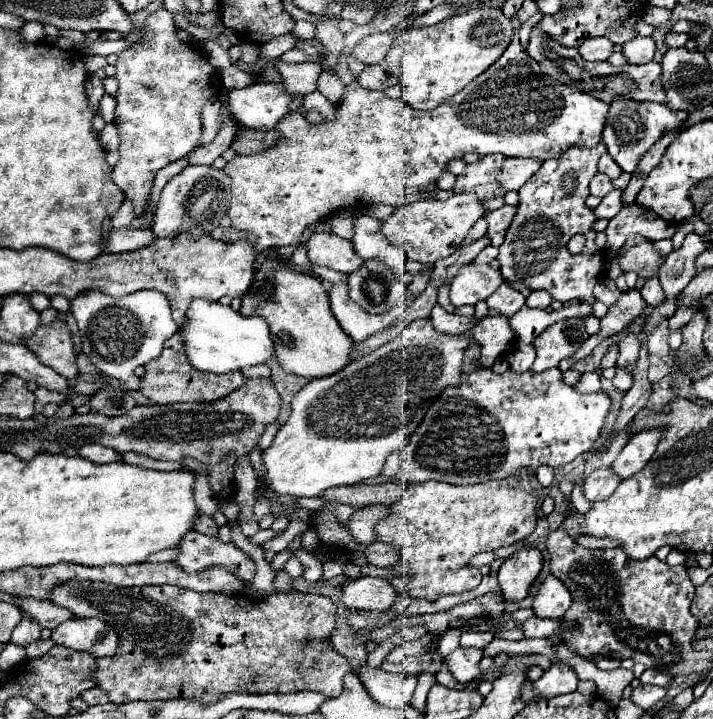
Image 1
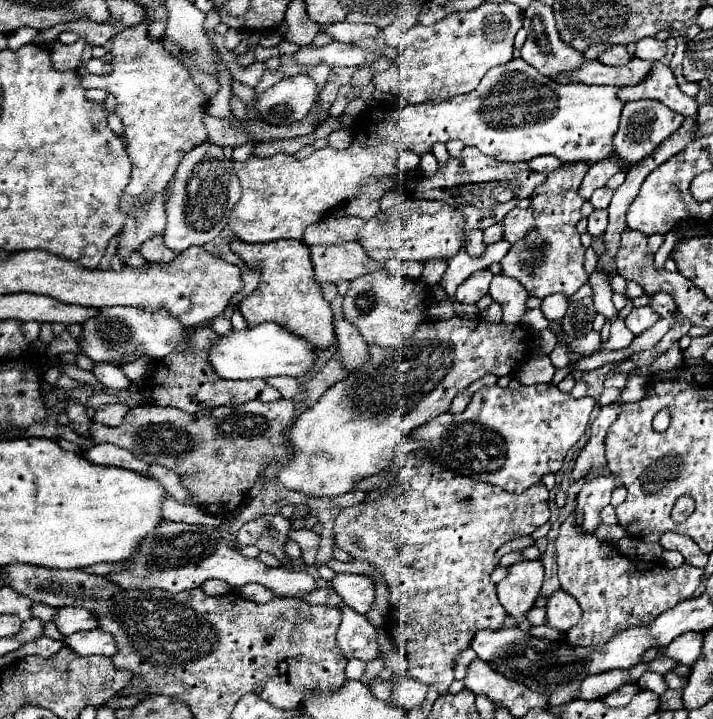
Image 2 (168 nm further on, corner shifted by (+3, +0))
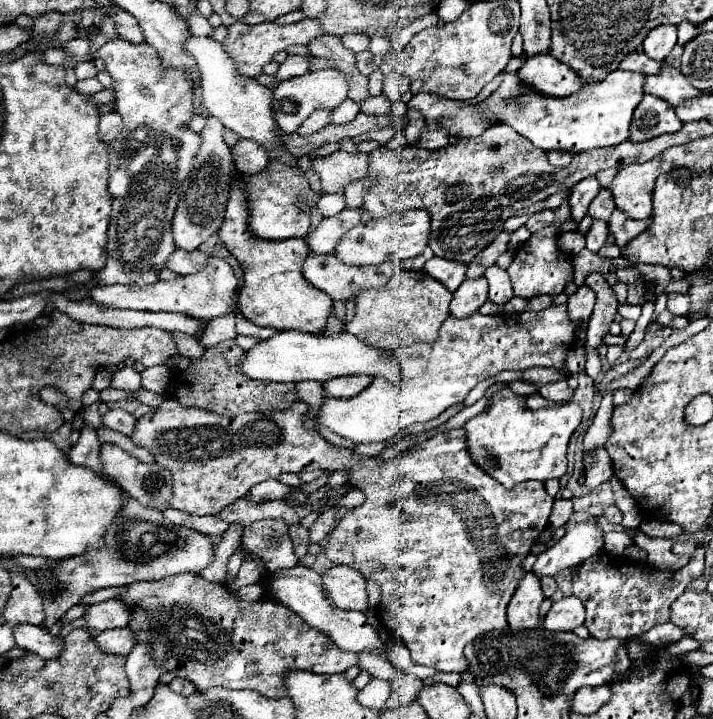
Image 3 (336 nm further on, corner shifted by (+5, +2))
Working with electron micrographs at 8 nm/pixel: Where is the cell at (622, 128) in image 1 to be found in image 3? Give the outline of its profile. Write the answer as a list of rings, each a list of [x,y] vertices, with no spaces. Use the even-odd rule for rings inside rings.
[[[645,95],[637,113],[633,115],[633,129],[631,137],[635,143],[659,137],[663,133],[677,133],[683,127],[681,119],[677,119],[673,105],[665,99]]]

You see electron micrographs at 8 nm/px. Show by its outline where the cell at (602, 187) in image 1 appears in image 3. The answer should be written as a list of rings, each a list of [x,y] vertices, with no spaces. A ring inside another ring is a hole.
[[[601,189],[599,195],[591,201],[587,215],[589,215],[591,219],[603,219],[603,221],[609,221],[613,209],[615,209],[615,205],[613,205],[613,195],[611,195],[607,189]]]

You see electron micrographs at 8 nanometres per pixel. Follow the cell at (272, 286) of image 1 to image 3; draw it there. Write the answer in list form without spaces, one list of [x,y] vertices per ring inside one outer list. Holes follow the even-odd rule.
[[[233,173],[233,185],[229,185],[229,199],[225,207],[225,221],[217,235],[229,249],[229,253],[241,263],[245,273],[245,283],[239,291],[239,311],[255,325],[283,329],[303,329],[309,333],[321,333],[325,329],[327,317],[331,315],[333,301],[329,295],[321,293],[309,285],[301,273],[301,265],[309,255],[309,245],[305,239],[261,239],[249,231],[249,205],[245,195],[243,173]]]

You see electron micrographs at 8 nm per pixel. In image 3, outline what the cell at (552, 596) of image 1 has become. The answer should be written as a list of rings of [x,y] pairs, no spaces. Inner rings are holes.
[[[563,597],[551,605],[543,619],[543,627],[549,631],[573,631],[585,621],[585,607],[577,597]]]

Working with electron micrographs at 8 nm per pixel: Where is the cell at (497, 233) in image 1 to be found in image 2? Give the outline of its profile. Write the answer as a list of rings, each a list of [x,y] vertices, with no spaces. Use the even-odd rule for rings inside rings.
[[[519,207],[511,209],[501,221],[503,239],[515,243],[515,239],[521,239],[527,233],[527,227],[531,227],[531,223],[535,223],[535,219],[529,209],[519,209]]]

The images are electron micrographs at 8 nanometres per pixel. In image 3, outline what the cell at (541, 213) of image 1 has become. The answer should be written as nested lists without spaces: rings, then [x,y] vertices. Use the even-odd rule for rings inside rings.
[[[563,203],[559,209],[555,209],[557,217],[555,223],[551,223],[549,227],[545,227],[539,235],[533,233],[533,237],[523,245],[521,253],[513,259],[513,263],[509,265],[509,275],[513,281],[513,289],[515,289],[515,297],[537,297],[537,295],[559,295],[565,289],[565,283],[569,281],[569,277],[573,275],[571,269],[571,259],[567,257],[567,253],[559,251],[557,247],[557,225],[561,225],[563,221],[569,221],[569,203]]]

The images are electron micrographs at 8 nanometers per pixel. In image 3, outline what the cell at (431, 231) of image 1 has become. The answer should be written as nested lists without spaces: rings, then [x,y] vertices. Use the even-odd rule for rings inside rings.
[[[425,211],[397,213],[381,221],[371,219],[345,233],[335,247],[335,257],[341,259],[345,265],[353,265],[353,267],[381,265],[385,261],[405,261],[423,253],[427,241],[429,241],[429,213]]]

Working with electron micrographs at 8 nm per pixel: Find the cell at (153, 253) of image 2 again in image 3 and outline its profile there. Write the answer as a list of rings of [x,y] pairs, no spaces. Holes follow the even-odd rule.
[[[177,249],[173,253],[173,257],[169,257],[169,261],[167,261],[167,269],[177,271],[181,275],[191,275],[191,273],[197,273],[197,271],[205,269],[207,263],[209,263],[209,255],[203,253],[203,251]]]

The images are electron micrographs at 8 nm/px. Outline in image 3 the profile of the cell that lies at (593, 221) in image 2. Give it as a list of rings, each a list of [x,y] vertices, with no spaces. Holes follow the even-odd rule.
[[[593,221],[593,225],[591,225],[591,229],[589,229],[589,233],[587,233],[587,237],[585,237],[585,241],[587,241],[587,249],[589,251],[599,251],[601,249],[601,245],[605,243],[605,239],[607,239],[607,235],[609,235],[609,227],[607,227],[607,223],[605,221]]]

